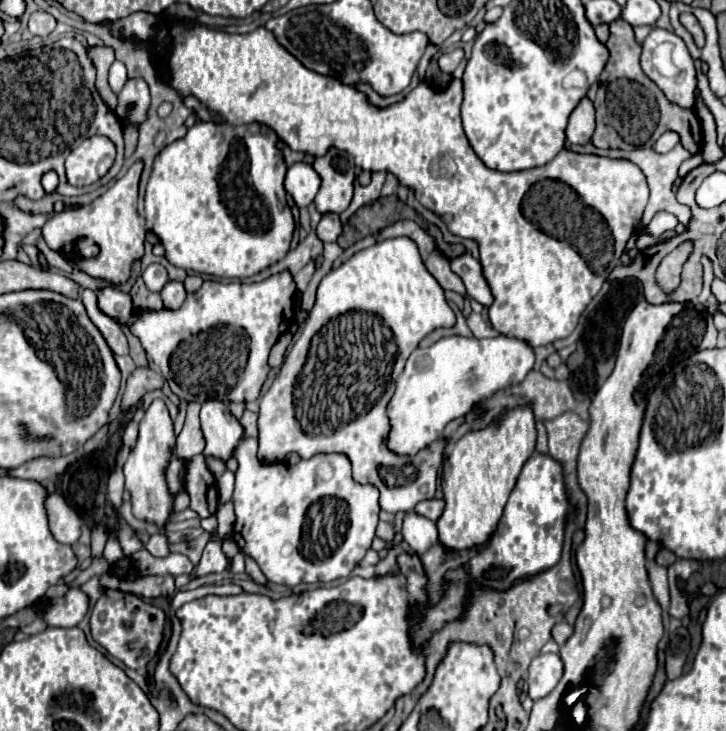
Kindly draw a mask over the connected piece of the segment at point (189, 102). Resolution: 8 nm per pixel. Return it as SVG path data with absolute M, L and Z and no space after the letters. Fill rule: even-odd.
M186 96L186 98L184 98L184 104L186 104L186 106L190 106L192 110L196 110L196 112L198 112L198 116L200 116L202 120L210 120L210 118L212 118L212 116L210 116L210 112L206 110L206 106L204 106L202 102L198 102L194 96Z

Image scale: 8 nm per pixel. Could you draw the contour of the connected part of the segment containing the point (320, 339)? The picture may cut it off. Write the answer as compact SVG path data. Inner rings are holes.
M390 238L354 254L320 282L316 304L310 310L300 338L288 350L276 380L260 400L258 458L262 462L280 462L290 452L296 452L300 458L312 458L316 452L346 454L354 464L354 480L376 486L380 490L380 508L392 514L412 512L418 502L434 498L438 468L444 460L448 440L438 438L416 456L392 452L386 446L390 432L386 406L394 396L396 378L402 374L408 356L428 334L438 328L452 328L454 324L456 316L444 298L444 290L426 270L418 246L410 238ZM374 316L382 320L384 330L396 340L396 344L392 344L396 350L390 350L390 344L380 344L382 328L370 320Z

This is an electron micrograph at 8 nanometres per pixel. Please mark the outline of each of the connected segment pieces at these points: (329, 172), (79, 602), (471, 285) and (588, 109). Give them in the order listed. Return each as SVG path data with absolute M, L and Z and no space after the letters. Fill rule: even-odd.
M328 150L328 154L314 160L314 170L322 178L322 186L314 198L316 210L326 212L344 212L352 200L354 188L354 162L342 150Z
M70 588L62 598L56 598L44 614L48 626L78 626L88 612L88 596L80 588Z
M462 254L454 260L450 260L450 268L452 268L452 272L456 272L462 278L470 298L480 302L482 306L490 306L494 302L490 286L482 274L482 266L476 258L472 258L472 254Z
M584 96L574 108L574 112L570 114L568 128L566 128L566 140L570 144L586 144L590 142L592 132L594 132L594 106Z

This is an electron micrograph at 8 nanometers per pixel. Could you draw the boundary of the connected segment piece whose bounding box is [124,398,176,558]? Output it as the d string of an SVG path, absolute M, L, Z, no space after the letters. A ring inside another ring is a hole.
M158 398L150 404L150 408L146 410L142 422L140 422L140 434L136 440L136 446L130 450L130 456L124 464L124 476L126 476L126 490L132 496L132 514L138 520L146 520L152 522L160 528L158 534L152 534L150 540L146 542L146 550L152 556L164 558L170 554L170 544L168 538L164 534L164 526L170 518L170 514L174 512L174 494L168 490L168 482L166 482L166 468L170 464L172 458L172 450L174 450L174 426L172 426L172 418L168 414L166 404Z

